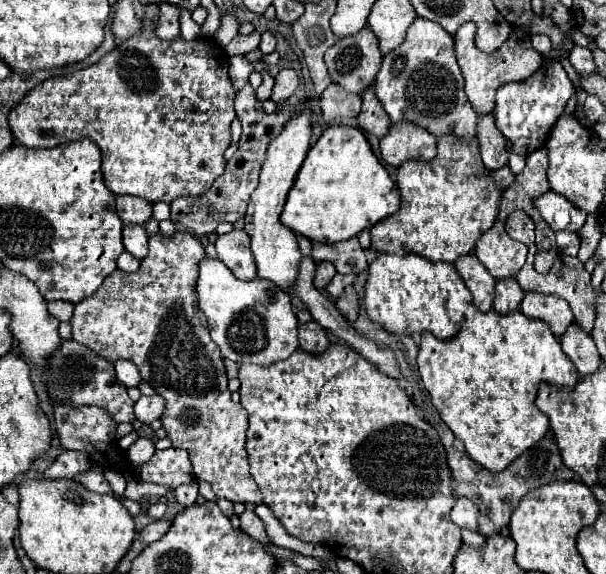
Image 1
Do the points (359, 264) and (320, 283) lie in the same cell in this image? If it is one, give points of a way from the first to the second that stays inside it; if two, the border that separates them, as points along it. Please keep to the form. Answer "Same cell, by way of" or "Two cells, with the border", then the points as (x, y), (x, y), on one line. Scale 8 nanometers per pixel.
Two cells, with the border (315, 262), (320, 262), (323, 260), (330, 261), (330, 263), (333, 263), (334, 267), (336, 267), (337, 272)

